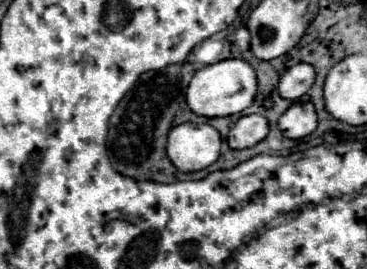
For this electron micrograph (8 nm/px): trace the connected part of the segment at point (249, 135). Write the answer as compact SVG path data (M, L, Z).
M244 115L228 135L232 149L246 149L260 143L268 135L268 119L264 115Z

